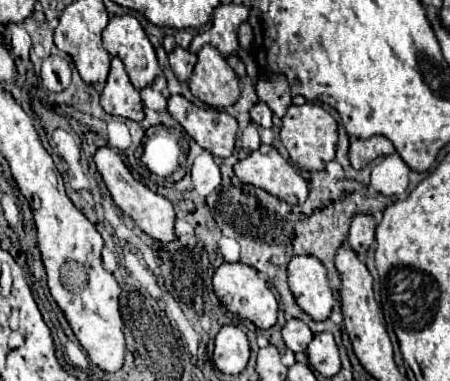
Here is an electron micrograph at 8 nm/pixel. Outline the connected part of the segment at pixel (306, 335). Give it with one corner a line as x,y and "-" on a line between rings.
288,320
286,326
282,328
282,338
286,342
286,346
292,350
292,352
304,352
308,348
308,344
312,342
314,334
312,330
302,322
302,320

